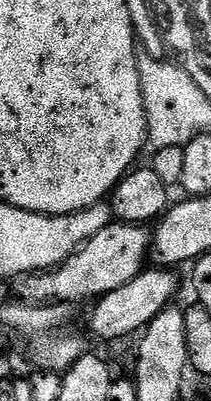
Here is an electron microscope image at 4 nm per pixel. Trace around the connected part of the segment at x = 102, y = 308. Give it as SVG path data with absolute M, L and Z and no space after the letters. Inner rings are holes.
M149 267L140 273L127 287L111 291L92 306L93 314L89 317L89 329L101 341L121 341L124 337L140 334L155 320L161 312L174 304L173 296L177 293L176 272L165 267Z

